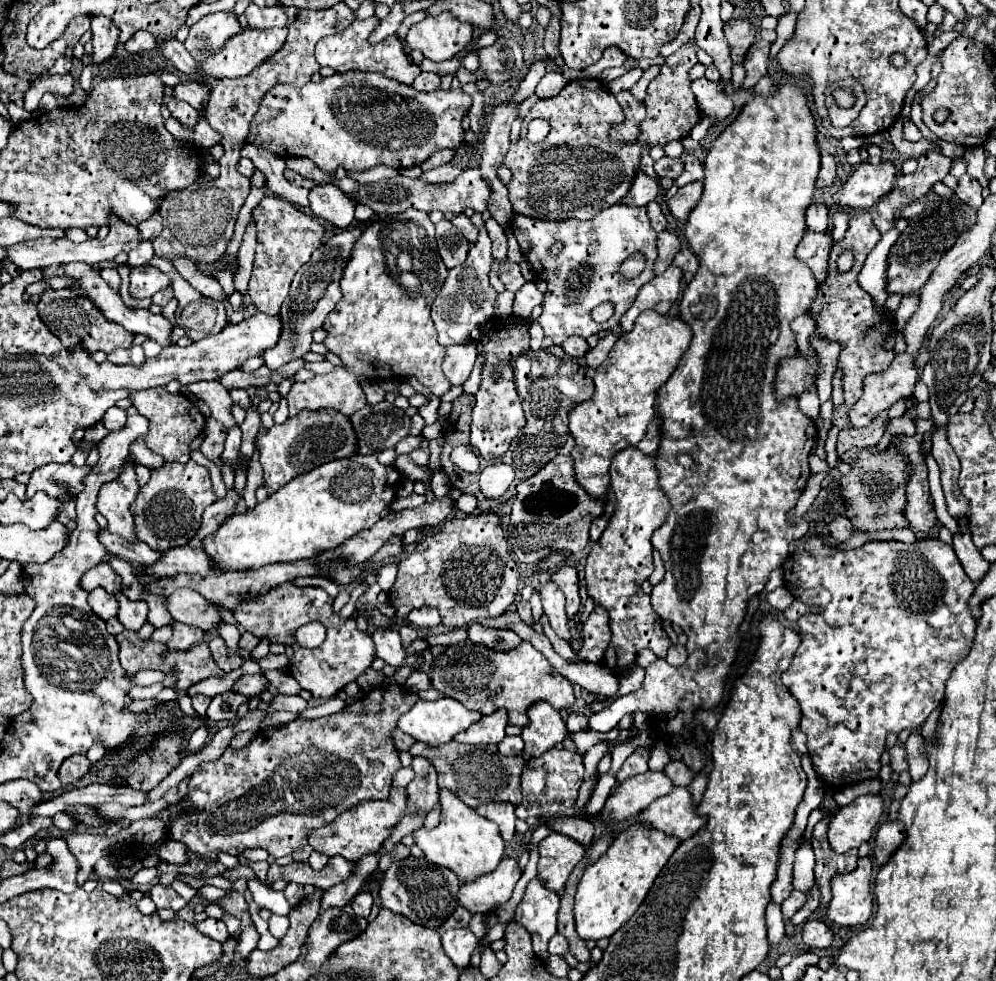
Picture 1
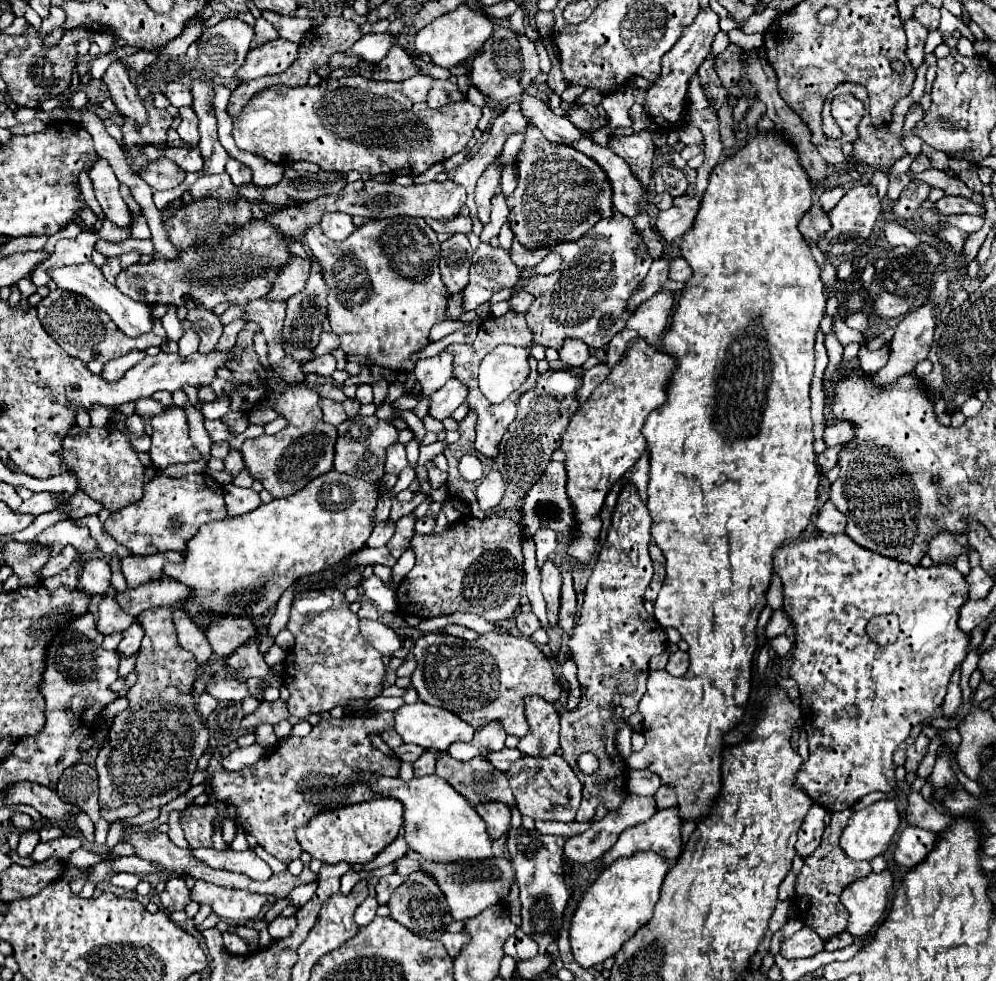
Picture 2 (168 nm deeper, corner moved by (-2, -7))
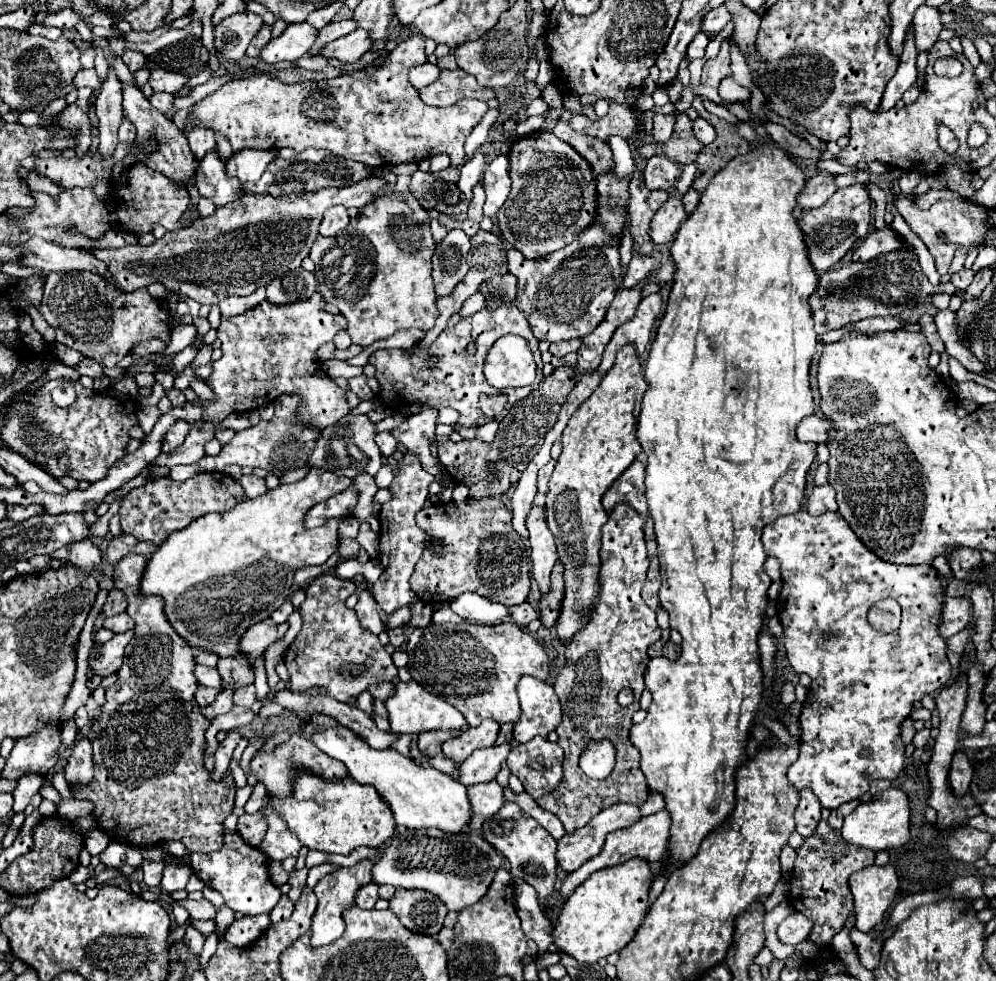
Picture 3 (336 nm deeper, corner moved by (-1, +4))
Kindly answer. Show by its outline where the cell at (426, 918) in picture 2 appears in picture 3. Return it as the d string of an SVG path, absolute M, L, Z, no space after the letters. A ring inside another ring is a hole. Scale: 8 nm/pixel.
M396 889L390 899L390 909L404 927L424 935L438 935L448 913L446 905L436 895L422 889Z

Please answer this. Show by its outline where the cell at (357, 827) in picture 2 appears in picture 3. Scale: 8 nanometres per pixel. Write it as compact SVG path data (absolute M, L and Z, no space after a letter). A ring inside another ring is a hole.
M298 773L298 781L294 781L294 797L290 797L290 801L274 801L274 807L278 809L278 813L282 813L282 819L288 823L288 827L296 831L302 845L324 853L350 855L360 845L380 847L386 839L394 835L394 815L388 803L374 787L358 785L354 779L330 783L320 781L320 777L310 777L310 773Z

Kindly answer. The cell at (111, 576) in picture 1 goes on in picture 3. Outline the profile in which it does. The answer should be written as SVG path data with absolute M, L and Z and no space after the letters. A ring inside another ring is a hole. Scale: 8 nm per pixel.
M84 539L70 545L68 561L76 569L84 569L86 573L92 573L92 571L102 569L102 551L90 539Z

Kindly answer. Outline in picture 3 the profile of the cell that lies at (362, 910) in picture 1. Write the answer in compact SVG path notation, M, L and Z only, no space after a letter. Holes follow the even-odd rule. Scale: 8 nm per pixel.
M368 883L356 895L356 905L360 909L374 909L376 901L378 901L378 885L376 883Z

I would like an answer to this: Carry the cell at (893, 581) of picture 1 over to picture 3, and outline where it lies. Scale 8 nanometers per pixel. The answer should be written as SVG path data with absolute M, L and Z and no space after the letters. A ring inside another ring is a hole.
M798 511L786 517L776 519L774 523L764 527L762 533L762 543L764 549L770 557L776 557L782 565L782 589L778 593L776 599L776 609L778 609L778 617L782 621L784 627L784 649L788 651L788 661L794 667L796 673L806 673L812 679L812 685L808 689L808 697L802 705L802 713L800 713L800 727L802 727L802 737L800 737L800 755L798 759L788 767L788 781L798 789L812 789L814 795L820 799L822 807L826 809L836 809L846 801L852 799L860 799L866 791L868 791L868 779L864 779L864 775L868 773L870 779L896 779L898 773L904 767L904 743L900 739L900 725L902 721L910 715L912 707L916 701L922 701L924 695L934 695L938 693L942 687L946 687L952 681L952 669L946 657L946 639L940 635L938 625L942 619L942 607L944 607L944 585L942 579L938 575L938 571L932 565L894 565L888 561L882 561L880 557L876 557L876 553L872 553L858 537L856 533L850 529L850 525L844 521L844 517L840 513L824 513L822 517L810 517L806 511ZM884 597L892 597L900 603L902 607L902 623L900 629L892 631L892 633L878 633L876 629L870 627L866 613L868 609L884 599Z

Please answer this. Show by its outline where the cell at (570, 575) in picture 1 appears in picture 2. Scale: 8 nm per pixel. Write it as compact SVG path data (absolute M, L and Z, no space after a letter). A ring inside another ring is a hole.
M569 570L561 572L563 586L561 586L561 610L559 610L559 628L571 630L575 624L575 590L573 590L573 578Z

